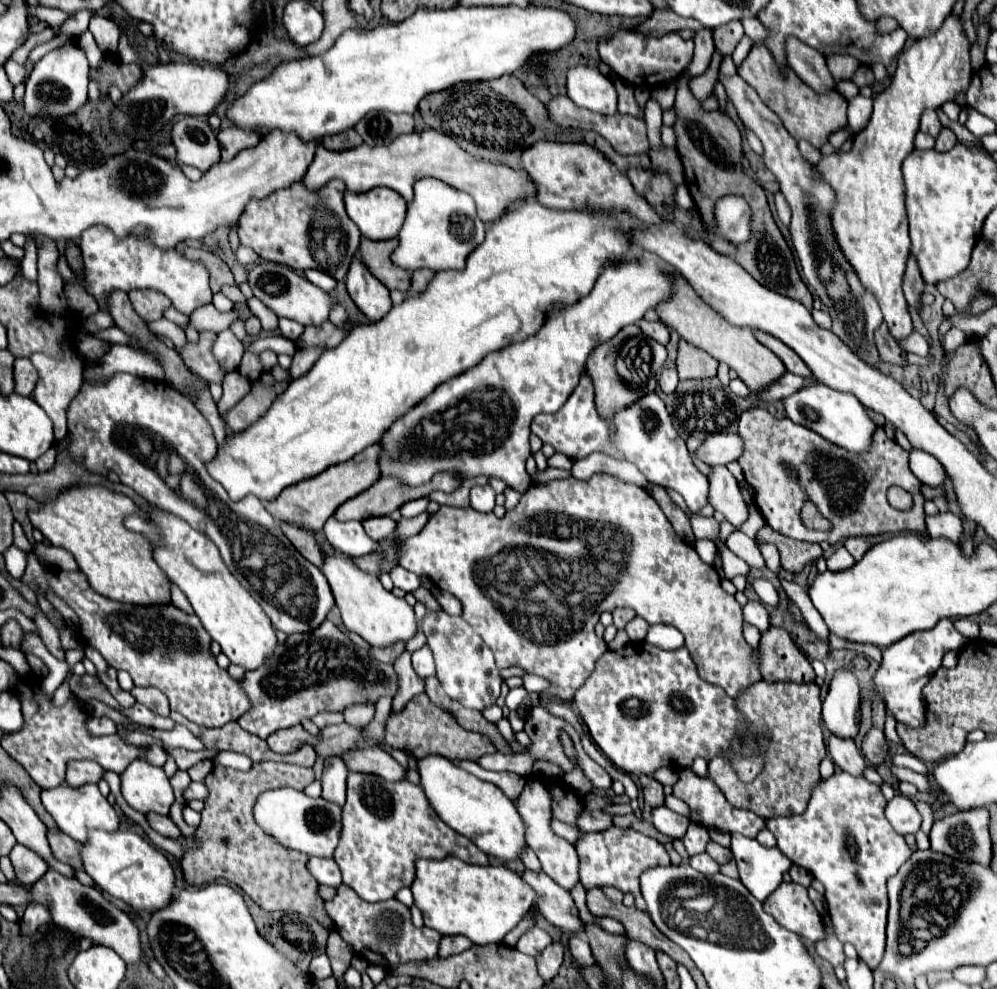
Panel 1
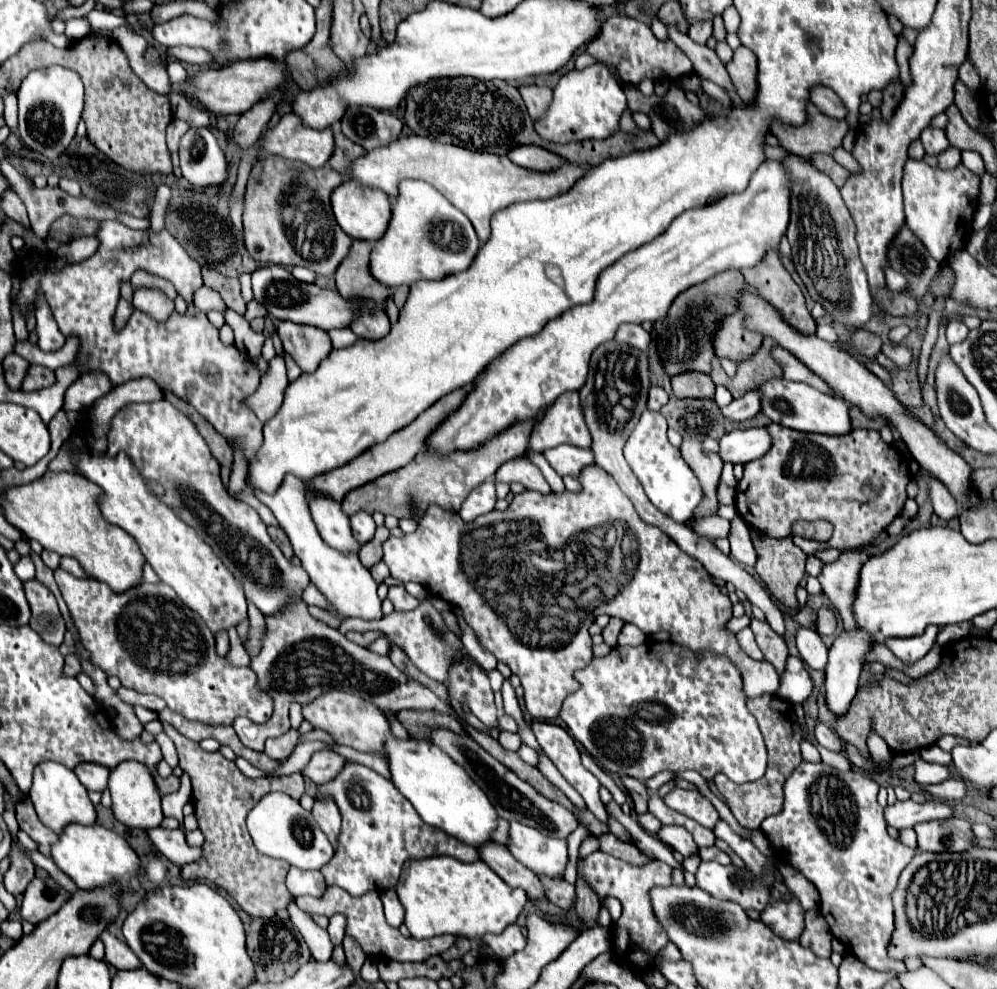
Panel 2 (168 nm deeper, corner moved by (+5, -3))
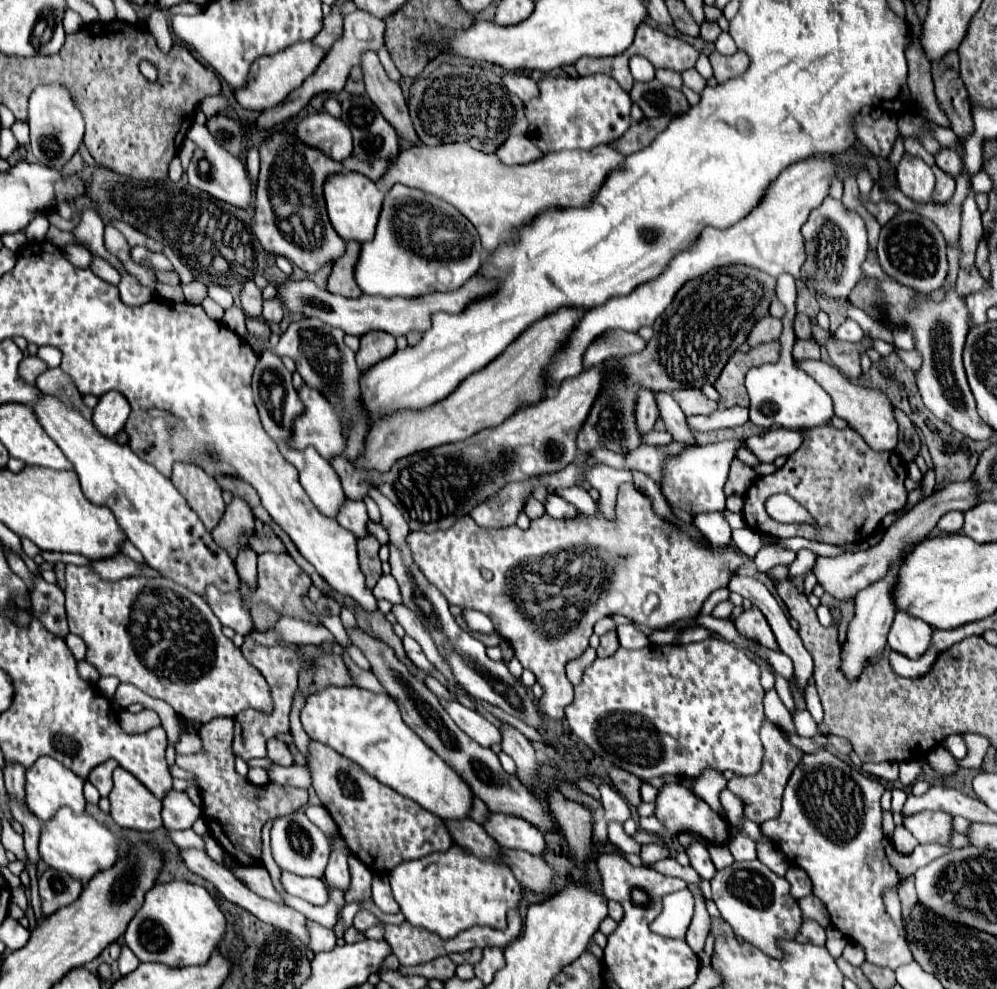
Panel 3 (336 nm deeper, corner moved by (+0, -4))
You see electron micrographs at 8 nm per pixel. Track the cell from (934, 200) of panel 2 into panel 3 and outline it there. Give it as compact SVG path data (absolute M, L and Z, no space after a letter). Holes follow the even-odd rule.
M903 156L897 170L897 188L917 204L931 204L933 202L933 188L935 176L933 170L915 156Z

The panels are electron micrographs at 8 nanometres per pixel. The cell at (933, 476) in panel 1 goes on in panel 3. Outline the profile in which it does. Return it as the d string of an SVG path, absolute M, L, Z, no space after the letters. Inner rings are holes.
M947 512L943 514L943 518L939 520L939 530L945 534L955 534L963 528L963 512Z

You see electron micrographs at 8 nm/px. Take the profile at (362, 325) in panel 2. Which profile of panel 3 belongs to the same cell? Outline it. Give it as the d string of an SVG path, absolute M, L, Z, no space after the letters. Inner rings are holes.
M367 332L361 336L361 348L357 352L359 370L367 370L375 362L395 352L395 336L383 332Z

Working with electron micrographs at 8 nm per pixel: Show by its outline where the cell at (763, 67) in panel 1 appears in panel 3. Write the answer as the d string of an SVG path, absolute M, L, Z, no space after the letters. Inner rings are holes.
M737 50L733 56L721 56L719 52L713 52L709 56L709 60L711 60L713 72L715 72L715 78L719 84L723 84L731 78L737 78L737 76L743 76L749 66L749 58L743 50Z

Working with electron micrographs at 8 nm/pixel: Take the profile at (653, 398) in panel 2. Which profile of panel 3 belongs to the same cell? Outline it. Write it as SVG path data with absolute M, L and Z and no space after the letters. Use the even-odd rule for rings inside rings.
M641 390L637 394L637 406L635 406L635 414L637 414L637 426L643 434L651 432L657 418L659 418L659 406L655 406L655 392L653 390Z

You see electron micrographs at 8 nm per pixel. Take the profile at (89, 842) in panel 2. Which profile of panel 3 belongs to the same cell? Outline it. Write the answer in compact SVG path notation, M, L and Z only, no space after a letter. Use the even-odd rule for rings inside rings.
M61 808L55 818L43 822L41 826L41 840L39 840L39 854L43 862L51 868L71 874L71 878L79 882L89 882L97 872L109 870L119 860L119 842L117 838L95 818L89 814L75 816L71 810Z

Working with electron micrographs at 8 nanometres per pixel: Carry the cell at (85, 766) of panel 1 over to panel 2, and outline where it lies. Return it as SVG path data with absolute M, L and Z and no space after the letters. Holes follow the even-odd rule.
M80 763L74 773L78 775L80 783L88 789L88 791L104 791L108 785L108 773L110 769L98 763Z

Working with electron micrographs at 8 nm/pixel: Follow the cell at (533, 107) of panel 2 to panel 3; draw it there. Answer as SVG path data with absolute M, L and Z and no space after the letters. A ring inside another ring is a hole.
M505 74L503 76L503 82L505 86L515 94L519 96L523 102L529 102L531 98L537 98L539 96L539 84L529 78L529 76L519 76L519 74Z

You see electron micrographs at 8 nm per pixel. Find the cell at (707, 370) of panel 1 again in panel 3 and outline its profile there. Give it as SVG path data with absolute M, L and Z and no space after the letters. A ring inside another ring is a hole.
M691 388L691 390L673 390L671 396L677 400L685 416L695 416L695 414L711 414L717 410L717 402L709 400L701 390Z

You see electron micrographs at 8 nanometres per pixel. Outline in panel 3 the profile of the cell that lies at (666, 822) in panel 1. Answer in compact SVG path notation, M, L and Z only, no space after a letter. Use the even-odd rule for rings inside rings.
M693 842L693 844L689 844L689 846L685 848L685 852L687 852L689 860L691 860L691 866L697 870L697 874L699 874L701 878L711 880L711 878L715 876L717 870L715 870L715 866L713 866L713 862L711 862L711 858L709 858L709 852L707 852L707 848L705 848L703 844Z

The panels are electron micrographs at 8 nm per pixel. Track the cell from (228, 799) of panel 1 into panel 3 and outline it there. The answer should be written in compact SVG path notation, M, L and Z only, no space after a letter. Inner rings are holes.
M215 718L203 724L199 730L203 742L197 754L177 754L175 762L179 768L195 776L195 784L201 790L203 800L203 820L209 834L221 844L221 848L241 866L261 864L261 828L267 820L283 814L291 814L307 804L307 790L295 786L279 786L269 782L265 786L253 786L245 776L235 770L235 756L231 754L233 738L233 718Z

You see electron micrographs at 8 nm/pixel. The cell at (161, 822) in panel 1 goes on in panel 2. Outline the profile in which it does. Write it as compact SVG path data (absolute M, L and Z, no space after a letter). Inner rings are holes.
M154 827L148 829L148 835L152 839L152 843L156 845L156 849L170 859L172 863L176 863L178 867L188 865L188 863L196 863L200 861L202 855L202 847L190 847L184 839L184 831L182 829L162 829L162 827Z

